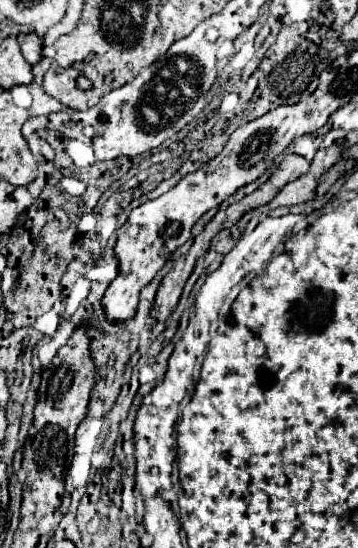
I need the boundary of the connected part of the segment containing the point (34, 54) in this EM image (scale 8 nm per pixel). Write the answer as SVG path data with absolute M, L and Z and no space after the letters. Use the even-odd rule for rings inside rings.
M21 34L19 44L21 44L21 52L29 64L37 64L41 60L43 44L37 34Z

